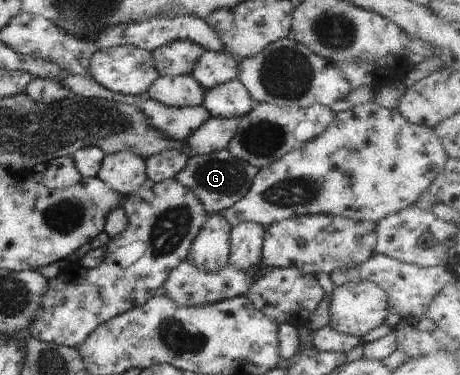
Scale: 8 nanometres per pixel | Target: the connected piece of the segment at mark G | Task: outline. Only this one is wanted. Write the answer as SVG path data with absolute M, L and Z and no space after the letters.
M223 149L188 156L184 168L174 176L174 180L182 188L192 192L196 200L202 204L207 215L210 216L230 208L232 204L243 198L250 189L256 172L258 169L250 166L248 162L235 158L227 149Z

